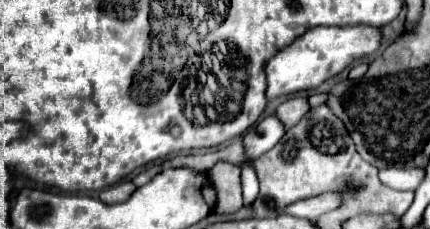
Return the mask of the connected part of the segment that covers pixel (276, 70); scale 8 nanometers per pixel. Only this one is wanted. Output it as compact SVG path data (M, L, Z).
M352 26L352 28L312 28L290 46L280 50L266 62L266 98L294 94L298 90L318 88L324 80L340 74L346 66L360 60L364 54L372 54L380 44L380 28L374 26Z

